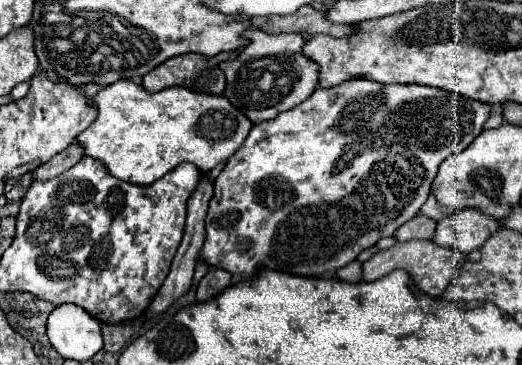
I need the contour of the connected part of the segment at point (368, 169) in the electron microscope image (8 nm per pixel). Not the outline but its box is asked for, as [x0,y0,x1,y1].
[198,78,490,278]

